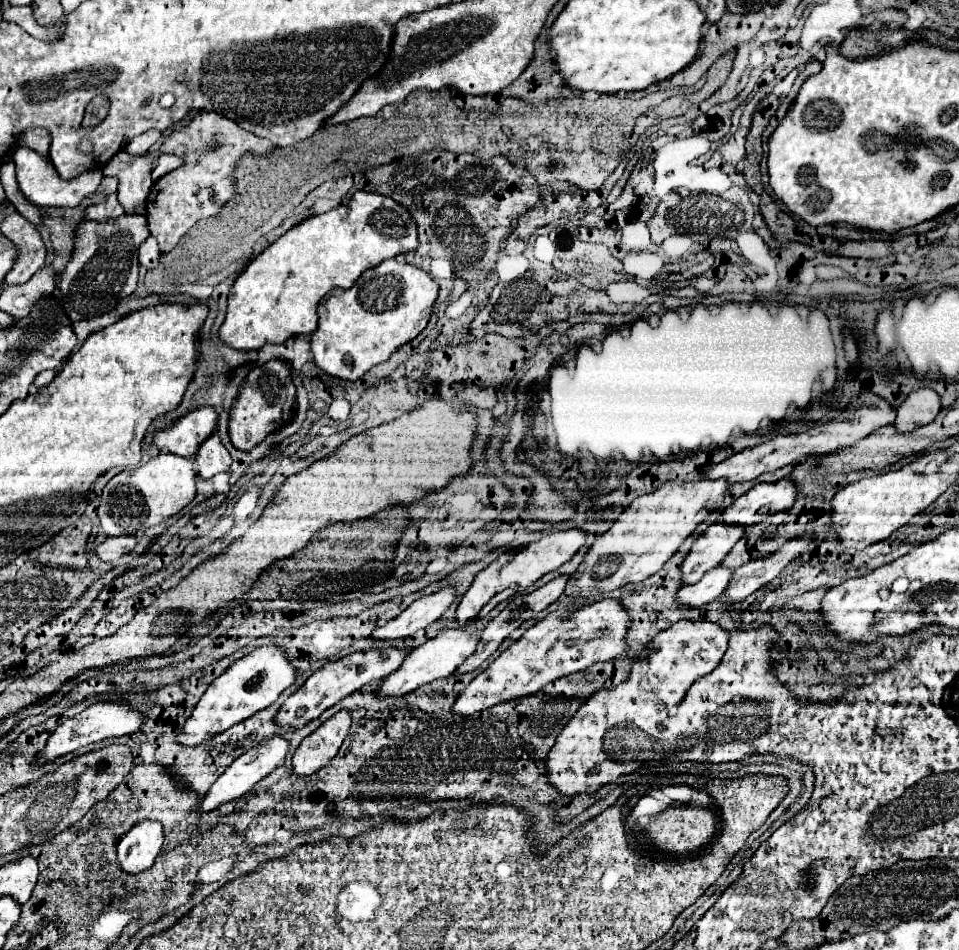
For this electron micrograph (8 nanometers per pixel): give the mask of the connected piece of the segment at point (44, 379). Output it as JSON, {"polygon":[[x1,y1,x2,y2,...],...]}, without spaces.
{"polygon":[[46,370,46,372,40,372,34,380,34,384,30,386,30,394,36,394,38,390,42,390,46,384,50,384,54,380,54,376,58,374,58,370]]}

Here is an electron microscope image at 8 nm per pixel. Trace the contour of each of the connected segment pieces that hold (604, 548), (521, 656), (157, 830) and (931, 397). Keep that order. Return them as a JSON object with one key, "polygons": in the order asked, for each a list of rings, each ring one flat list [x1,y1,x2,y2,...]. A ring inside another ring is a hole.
{"polygons":[[[696,480,696,482,666,482,654,494,636,498,610,526,608,532,596,538,588,548,582,564,570,576,564,594,568,598,594,598,602,592,612,592,626,584,642,582,656,574,678,546,694,532,694,528,724,500,728,490,726,480]],[[608,598,584,606,570,620,560,620,554,614,528,628,520,640,504,650,484,672,480,672,456,698,452,714,470,716,492,708,500,702,510,702,538,692,538,684,550,684,572,672,580,672,596,662,608,662,626,650,626,632,630,620,620,602]],[[140,822,118,842,118,866,128,874,140,874,154,864,164,842,160,822]],[[920,388,908,394,908,398,896,408,896,420,894,428,898,432,912,432,918,426,930,424,938,412,942,410,940,406,940,396,932,388]]]}

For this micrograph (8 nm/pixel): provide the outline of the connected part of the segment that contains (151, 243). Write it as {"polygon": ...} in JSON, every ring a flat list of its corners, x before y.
{"polygon":[[148,236,148,238,142,242,142,246,140,246,138,252,140,252,140,264,142,264,142,266,146,266,146,268,156,268,156,266,158,266,162,252,160,252,160,248,158,248,158,242,156,242,152,236]]}

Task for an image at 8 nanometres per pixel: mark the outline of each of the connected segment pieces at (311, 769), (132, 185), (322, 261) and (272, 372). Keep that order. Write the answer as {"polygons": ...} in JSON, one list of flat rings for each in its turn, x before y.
{"polygons":[[[342,710,326,720,316,732,300,742,292,756,292,772,296,776,310,776,324,768,340,750,350,730,350,712]],[[120,150,110,158,110,162,102,168,104,174,112,174,120,180,118,184,118,200,124,206,126,214,134,214,134,208,146,200,152,188,152,168,154,168,152,154,132,156,126,150]],[[360,190,344,206,310,216,272,242,264,252,250,260,236,280,236,294,228,298,228,314,220,328,220,340,236,350,260,350,264,344,282,344,298,334,312,334,318,328,318,302,334,288,348,290,360,274,398,254,418,248,418,226,408,210,392,198]],[[270,360,262,366,256,366,244,386,240,388,240,396,232,408,230,416,230,440,238,450,252,450,260,444,268,434,286,426,292,418,296,404,296,388,290,374,290,364,284,360]]]}

